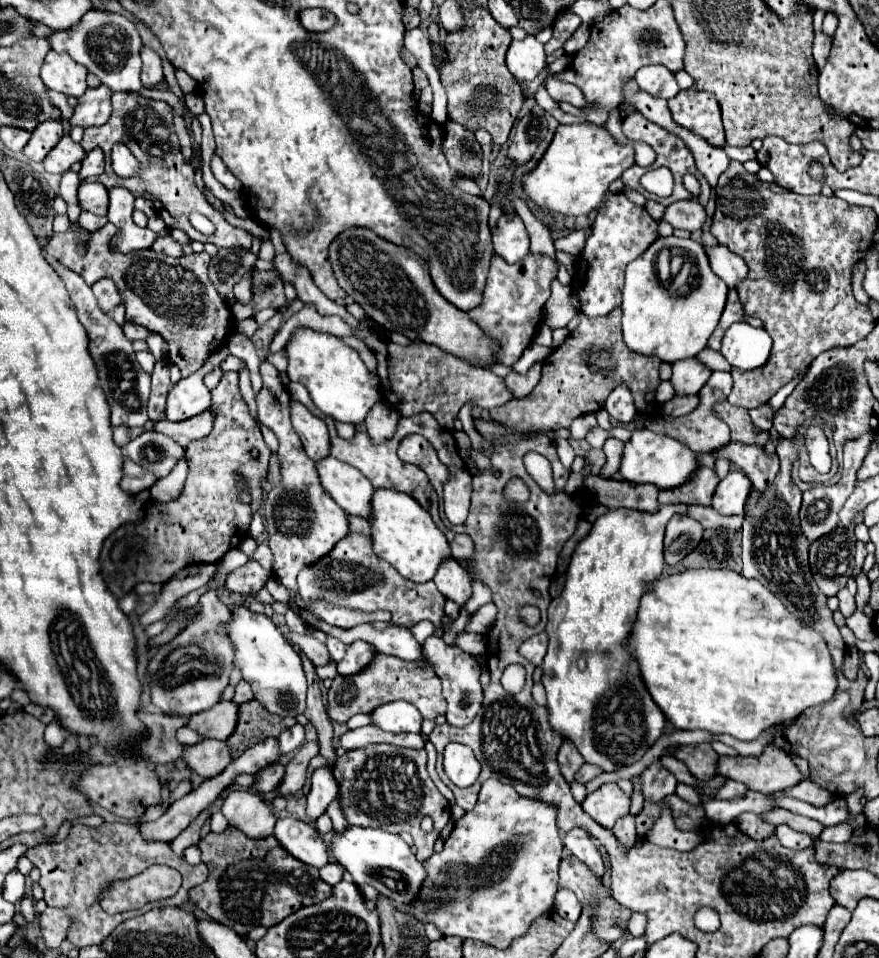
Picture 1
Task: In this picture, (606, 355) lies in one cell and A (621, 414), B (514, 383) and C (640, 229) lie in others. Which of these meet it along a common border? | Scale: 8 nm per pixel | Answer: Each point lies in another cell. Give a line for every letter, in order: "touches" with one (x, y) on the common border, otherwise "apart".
A: touches (629, 390)
B: touches (526, 395)
C: touches (599, 316)

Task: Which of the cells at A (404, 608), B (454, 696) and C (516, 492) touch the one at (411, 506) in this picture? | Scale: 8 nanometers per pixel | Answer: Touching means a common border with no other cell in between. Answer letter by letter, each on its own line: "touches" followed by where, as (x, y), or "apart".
A: touches (390, 563)
B: apart
C: apart

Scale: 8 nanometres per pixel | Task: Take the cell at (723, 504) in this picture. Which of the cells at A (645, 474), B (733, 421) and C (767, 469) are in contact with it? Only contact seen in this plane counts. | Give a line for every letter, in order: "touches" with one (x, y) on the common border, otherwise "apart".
A: apart
B: apart
C: touches (746, 476)

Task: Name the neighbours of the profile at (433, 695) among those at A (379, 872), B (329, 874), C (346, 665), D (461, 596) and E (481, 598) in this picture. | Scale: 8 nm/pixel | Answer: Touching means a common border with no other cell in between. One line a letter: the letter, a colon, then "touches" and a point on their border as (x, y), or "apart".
A: apart
B: apart
C: touches (359, 670)
D: apart
E: apart

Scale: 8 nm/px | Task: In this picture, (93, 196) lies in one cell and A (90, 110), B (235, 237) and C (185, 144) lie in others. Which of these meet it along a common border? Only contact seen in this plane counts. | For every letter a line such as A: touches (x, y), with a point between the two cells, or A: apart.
A: apart
B: touches (100, 183)
C: apart

